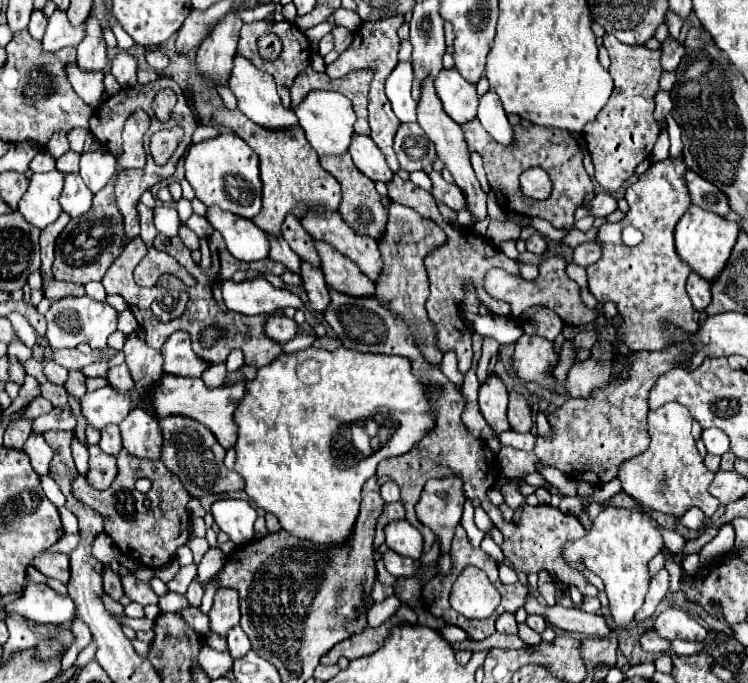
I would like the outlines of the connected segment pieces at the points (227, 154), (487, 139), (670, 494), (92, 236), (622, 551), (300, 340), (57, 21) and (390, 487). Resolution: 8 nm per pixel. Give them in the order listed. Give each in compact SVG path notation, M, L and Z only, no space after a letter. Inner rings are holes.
M220 134L212 140L192 144L186 156L186 180L196 192L196 198L206 206L218 206L242 218L254 218L262 210L262 182L258 156L236 134Z
M478 120L466 122L466 126L462 126L462 130L464 130L468 150L478 152L482 156L488 182L490 182L492 190L496 192L498 202L504 210L510 210L514 214L520 212L530 218L544 218L544 220L552 222L556 228L574 226L574 210L582 204L584 196L588 192L592 192L592 180L582 166L582 150L570 132L560 130L560 128L516 124L514 142L510 146L502 146L482 128L482 124ZM532 166L546 170L552 180L552 194L546 200L532 200L520 192L518 176Z
M668 402L648 414L648 424L652 438L648 450L618 466L616 478L620 480L622 490L632 498L640 500L642 506L662 514L674 514L676 518L680 518L688 512L688 508L698 506L704 508L704 514L710 518L718 510L720 502L708 492L714 474L704 466L704 460L698 454L696 442L690 434L690 412L682 404Z
M116 176L94 196L94 204L82 218L72 218L56 242L56 260L52 264L52 274L58 280L68 280L76 284L86 284L90 280L100 280L110 264L122 254L122 214L114 202L114 182Z
M604 504L600 514L596 516L590 532L584 538L578 538L574 542L566 542L562 546L562 558L572 570L584 572L590 570L606 586L606 594L610 600L610 612L616 624L628 624L634 620L634 614L642 608L644 596L648 592L650 572L648 562L664 548L662 532L658 530L658 524L654 518L650 518L648 510L640 508L616 508L610 504Z
M302 334L302 336L296 336L290 342L282 344L282 352L292 354L292 352L298 352L298 350L306 350L306 348L312 346L312 342L314 342L314 336L304 336Z
M54 10L54 14L48 18L42 46L46 52L56 52L66 46L78 46L84 34L86 34L86 24L72 26L64 10Z
M390 480L390 482L386 482L386 484L382 486L380 494L382 494L384 502L398 502L398 500L400 500L400 486Z

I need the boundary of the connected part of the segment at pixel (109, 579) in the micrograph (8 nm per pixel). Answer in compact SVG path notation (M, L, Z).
M110 568L104 570L104 590L108 596L112 596L114 600L120 600L124 596L124 590L122 590L122 584L120 584L120 576L116 572L112 572Z

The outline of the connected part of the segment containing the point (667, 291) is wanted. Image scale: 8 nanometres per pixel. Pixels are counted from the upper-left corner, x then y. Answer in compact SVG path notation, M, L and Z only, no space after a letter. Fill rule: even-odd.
M666 158L662 162L654 162L638 178L636 184L628 186L624 198L630 204L630 212L618 224L602 224L600 226L598 244L602 246L602 258L596 264L590 264L586 268L592 296L600 304L606 304L606 302L616 304L618 316L622 318L622 322L616 326L616 332L618 332L618 336L622 336L622 342L632 352L662 350L666 346L666 336L662 334L660 324L658 324L662 318L674 322L676 326L680 326L686 332L696 332L698 330L698 322L694 320L694 308L692 308L692 302L686 294L686 278L690 274L690 268L678 258L678 254L674 250L674 226L682 218L682 214L686 214L686 210L690 208L690 196L688 196L688 190L686 190L684 172L686 172L686 166L682 164L682 160ZM624 226L638 228L644 234L644 240L638 246L626 246L622 242L622 228Z

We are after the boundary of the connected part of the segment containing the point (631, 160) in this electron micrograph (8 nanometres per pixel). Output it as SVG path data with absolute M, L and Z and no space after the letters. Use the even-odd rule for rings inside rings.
M604 34L604 48L610 54L610 76L614 78L614 92L598 118L586 124L582 136L588 142L588 152L592 156L598 184L614 194L632 174L634 168L650 158L650 152L662 132L660 124L654 120L654 94L660 88L660 54L662 50L648 50L646 46L628 46L618 42L612 34Z

